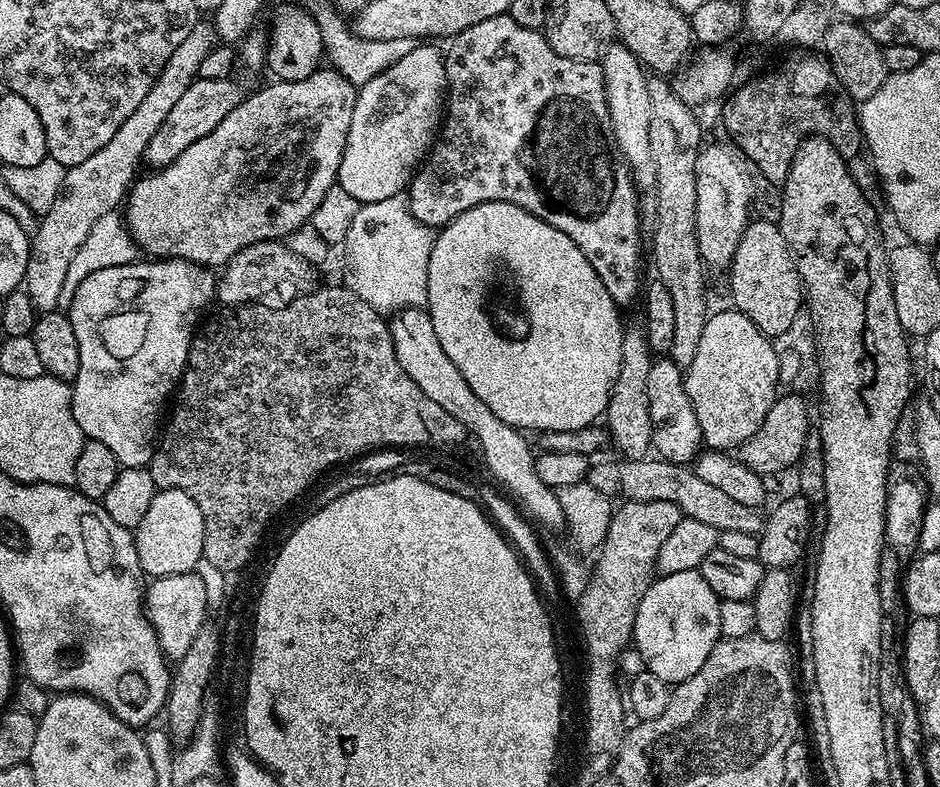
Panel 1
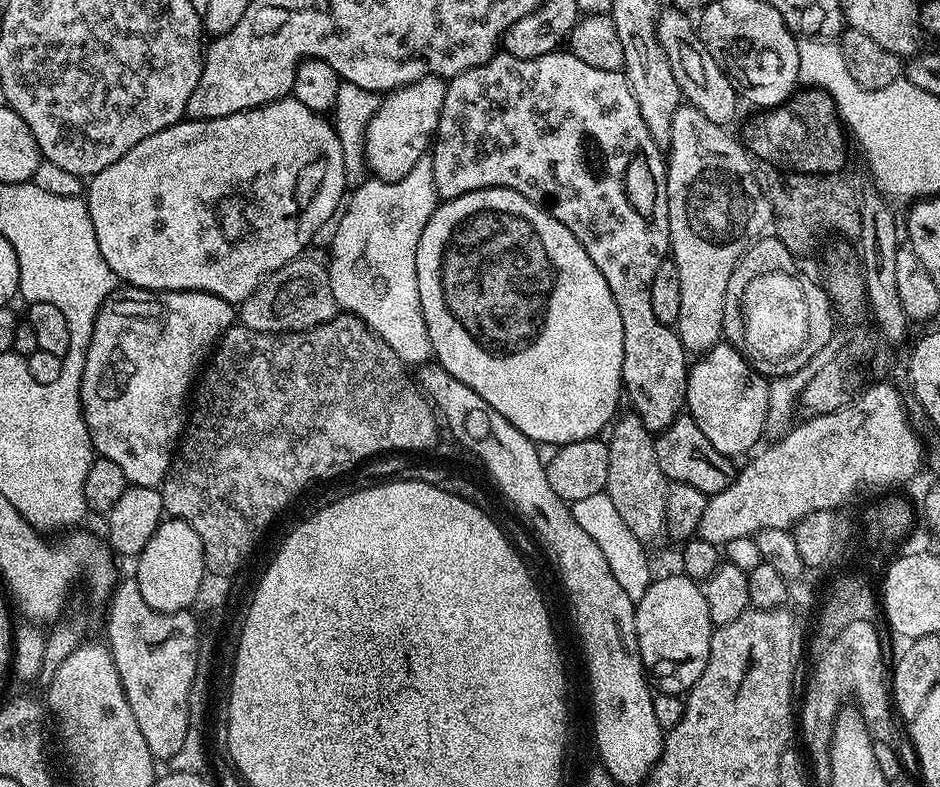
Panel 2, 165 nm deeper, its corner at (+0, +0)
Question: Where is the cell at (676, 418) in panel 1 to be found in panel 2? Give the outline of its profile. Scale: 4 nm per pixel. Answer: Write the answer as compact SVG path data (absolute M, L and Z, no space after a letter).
M503 50L497 51L496 55L491 56L486 62L482 62L478 66L468 68L464 72L451 77L447 81L444 89L444 101L442 102L442 114L438 122L438 130L434 137L434 143L430 149L430 159L432 161L432 169L434 170L434 190L437 197L441 201L453 200L462 194L470 194L479 188L509 188L518 194L522 194L526 198L530 198L530 202L534 202L539 208L545 208L554 218L558 218L558 222L562 222L562 226L566 226L566 230L570 230L570 234L574 234L574 238L578 238L578 242L582 242L582 250L586 250L586 254L590 254L590 262L594 262L594 266L598 266L598 270L602 270L602 278L606 278L606 286L610 286L610 294L614 294L614 306L618 306L618 314L622 317L622 392L632 403L631 411L638 417L642 418L642 422L646 426L646 430L653 434L665 432L677 418L682 415L686 408L688 399L688 374L690 371L690 356L685 352L680 335L676 333L675 327L671 324L663 324L658 322L658 318L654 315L654 309L650 302L650 286L654 282L654 273L658 270L658 266L662 266L662 262L669 259L670 245L668 243L668 191L666 190L666 178L668 177L668 169L666 167L666 156L662 151L661 145L656 143L655 138L650 134L650 130L646 130L646 122L642 122L642 110L638 110L638 102L634 102L634 94L628 85L628 79L624 77L623 71L611 72L610 70L594 70L594 66L586 66L586 62L582 62L582 58L574 58L574 54L567 50L557 50L550 54L542 54L538 58L514 58L514 54Z

